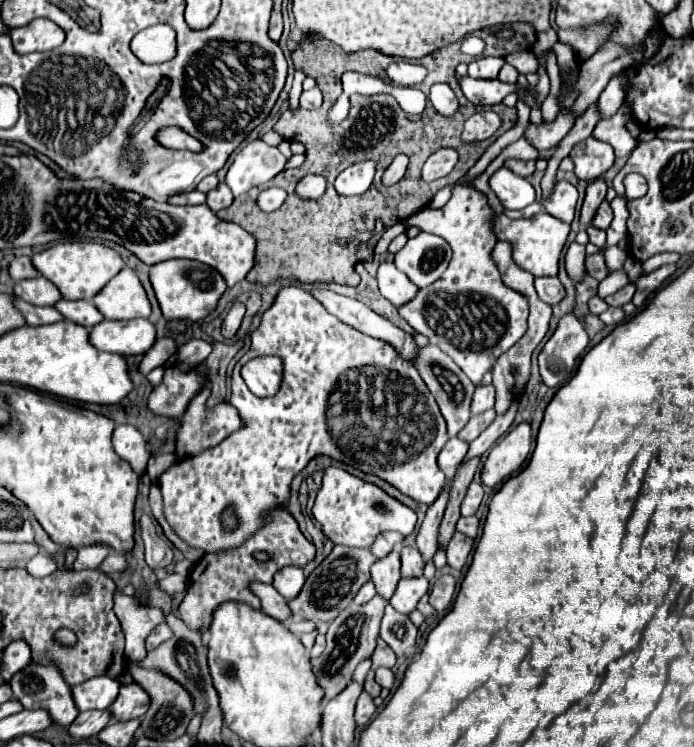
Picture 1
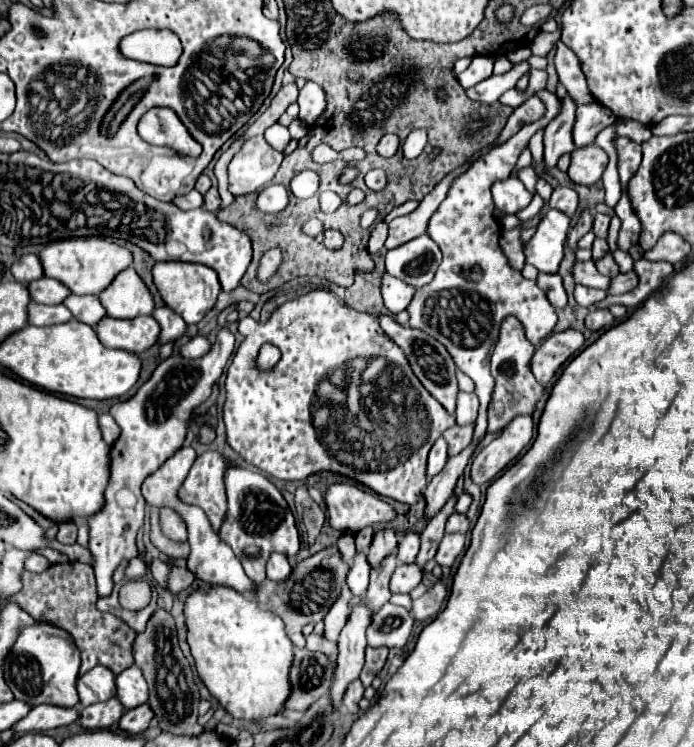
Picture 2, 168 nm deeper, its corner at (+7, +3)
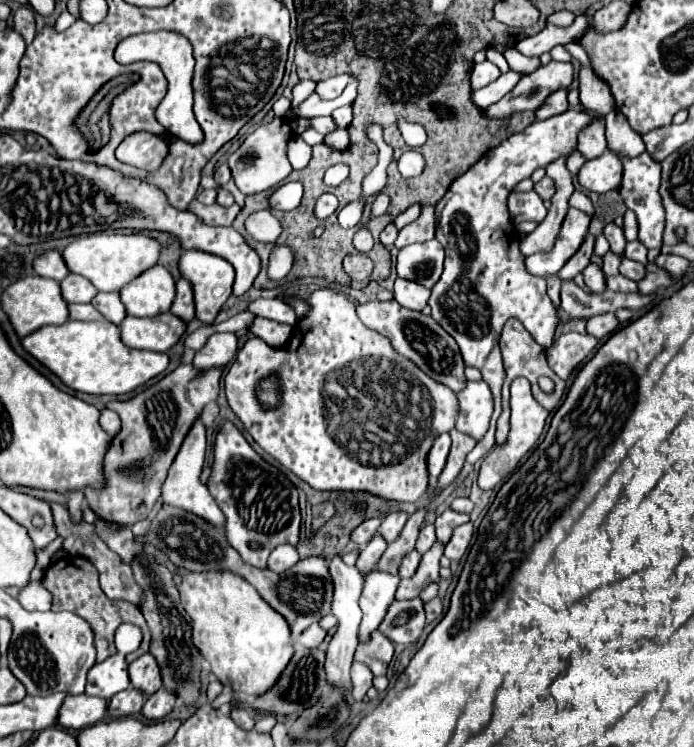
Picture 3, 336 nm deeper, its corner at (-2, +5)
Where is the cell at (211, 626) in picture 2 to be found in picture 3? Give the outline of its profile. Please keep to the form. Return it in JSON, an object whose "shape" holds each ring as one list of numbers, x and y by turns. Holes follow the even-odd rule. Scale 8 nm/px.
{"shape":[[189,572,183,576,179,592,183,608,193,622,195,646,211,664,211,672,217,676,217,680,225,686,231,686,235,692,243,692,247,696,261,696,271,690,287,668,291,656,295,654,287,620,279,616,277,610,267,606,267,602,249,582,243,582,243,578,231,572]]}

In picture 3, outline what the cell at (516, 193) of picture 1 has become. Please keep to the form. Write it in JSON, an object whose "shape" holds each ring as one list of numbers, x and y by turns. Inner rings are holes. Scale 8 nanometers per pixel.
{"shape":[[535,190,529,192,511,192,509,194,509,214,515,224,525,220,541,222,547,216,547,208]]}

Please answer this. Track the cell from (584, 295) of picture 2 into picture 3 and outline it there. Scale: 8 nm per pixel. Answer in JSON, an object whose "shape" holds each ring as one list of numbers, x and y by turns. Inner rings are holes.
{"shape":[[591,262,585,270,583,270,583,280,585,280,585,286,591,290,591,292,603,292,605,290,605,274,601,270,599,264]]}

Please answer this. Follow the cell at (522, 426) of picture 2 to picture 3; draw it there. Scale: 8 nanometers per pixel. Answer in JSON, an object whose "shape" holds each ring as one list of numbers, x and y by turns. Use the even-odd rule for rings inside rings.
{"shape":[[517,378,511,384,511,430,509,430,509,438,505,444,495,446,481,462,479,468,479,488,483,490,493,490,499,482,503,482,507,476,511,476,511,472,521,464,523,456,537,444,543,428,545,428,545,420,547,420,549,412,535,402,535,398,531,396,531,388,529,382,525,378]]}

